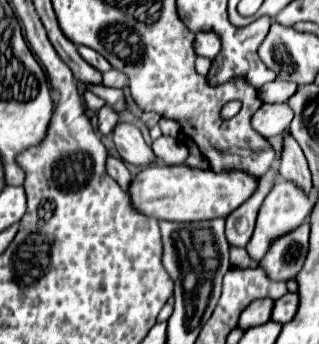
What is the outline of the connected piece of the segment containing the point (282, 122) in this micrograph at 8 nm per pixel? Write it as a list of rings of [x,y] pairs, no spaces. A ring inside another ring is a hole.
[[[262,104],[262,108],[252,116],[252,128],[264,138],[284,134],[290,128],[294,114],[290,106],[284,104]]]

